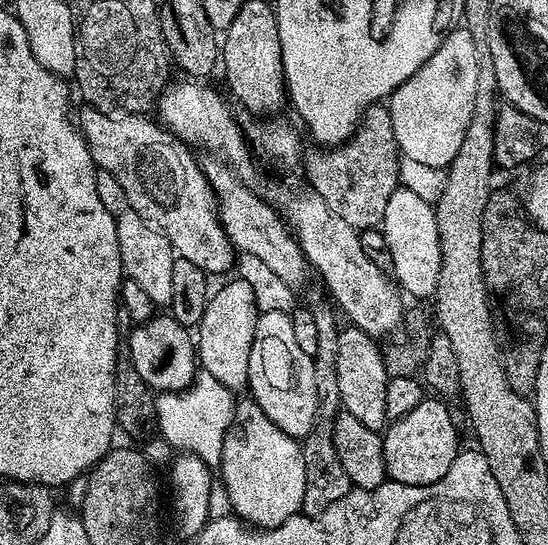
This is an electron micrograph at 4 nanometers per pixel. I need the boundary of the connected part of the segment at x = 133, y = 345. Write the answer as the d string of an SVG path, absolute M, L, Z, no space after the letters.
M157 314L151 316L145 324L137 324L131 329L133 332L126 336L126 343L130 346L130 358L134 362L134 370L142 377L153 393L162 392L183 392L191 386L198 371L198 344L193 333L184 328L170 314Z

